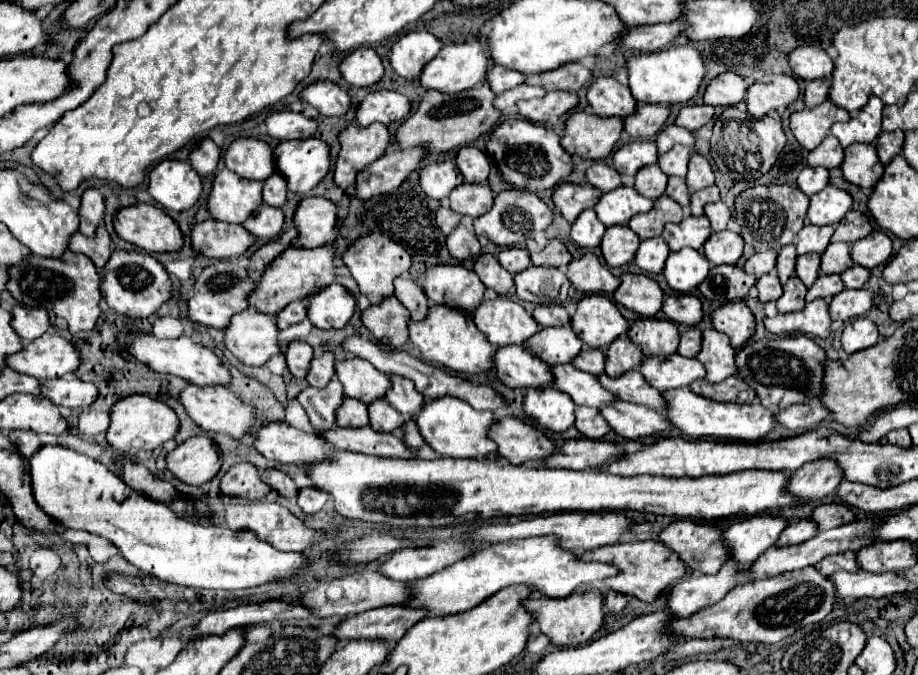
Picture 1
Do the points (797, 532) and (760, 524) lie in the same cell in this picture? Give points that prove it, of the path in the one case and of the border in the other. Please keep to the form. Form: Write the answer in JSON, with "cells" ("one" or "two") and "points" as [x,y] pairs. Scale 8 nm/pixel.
{"cells":"two","points":[[776,544],[782,531],[787,529],[788,525],[793,523],[793,520]]}

